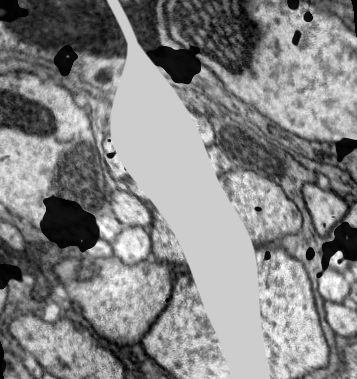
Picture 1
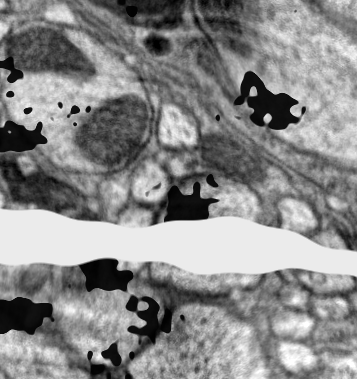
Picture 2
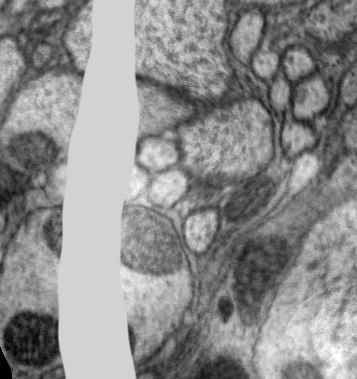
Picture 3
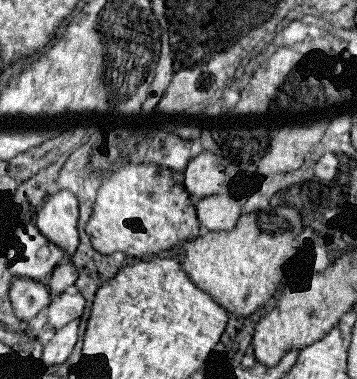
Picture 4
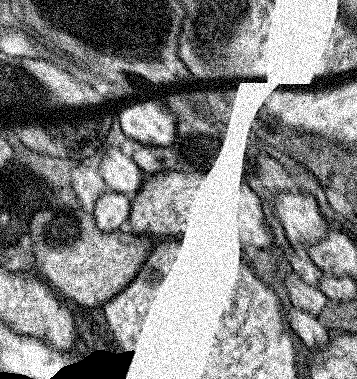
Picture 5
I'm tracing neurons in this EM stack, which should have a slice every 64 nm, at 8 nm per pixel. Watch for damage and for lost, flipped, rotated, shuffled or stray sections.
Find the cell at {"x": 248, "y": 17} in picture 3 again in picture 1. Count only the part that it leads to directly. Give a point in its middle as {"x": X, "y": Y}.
{"x": 346, "y": 324}

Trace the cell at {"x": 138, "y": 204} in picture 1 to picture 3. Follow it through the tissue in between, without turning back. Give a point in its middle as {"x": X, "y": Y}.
{"x": 167, "y": 187}

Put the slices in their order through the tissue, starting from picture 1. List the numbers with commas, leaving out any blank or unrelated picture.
1, 4, 2, 5, 3

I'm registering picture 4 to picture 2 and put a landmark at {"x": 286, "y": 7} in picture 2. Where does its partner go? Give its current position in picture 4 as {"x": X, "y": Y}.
{"x": 77, "y": 46}

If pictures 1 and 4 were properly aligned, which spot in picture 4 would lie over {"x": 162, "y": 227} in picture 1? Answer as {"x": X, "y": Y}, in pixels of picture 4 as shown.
{"x": 175, "y": 204}

